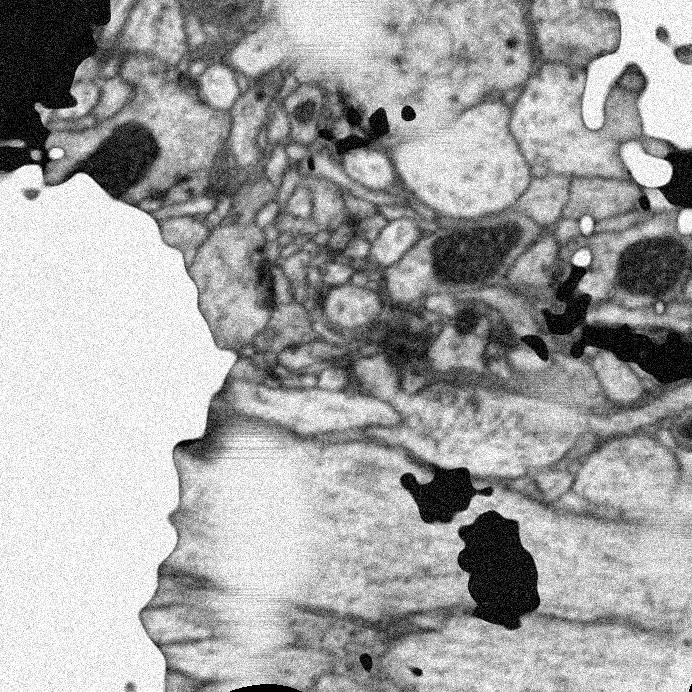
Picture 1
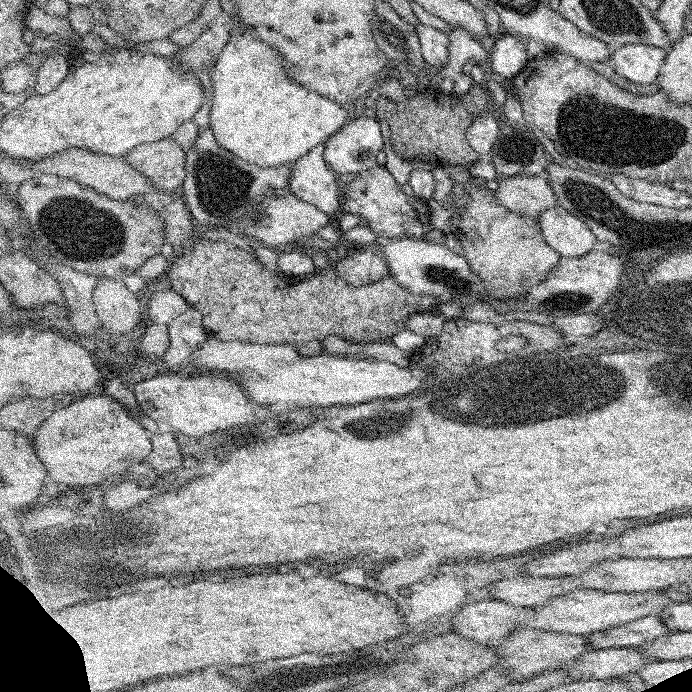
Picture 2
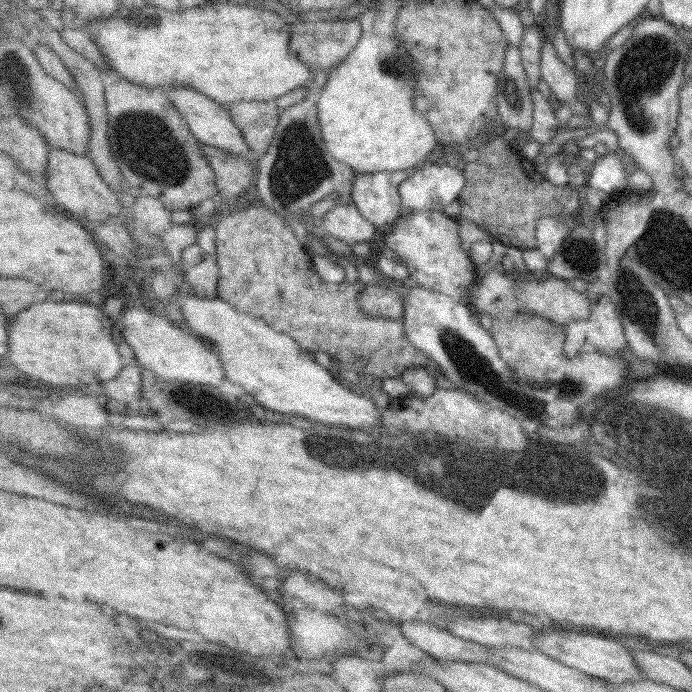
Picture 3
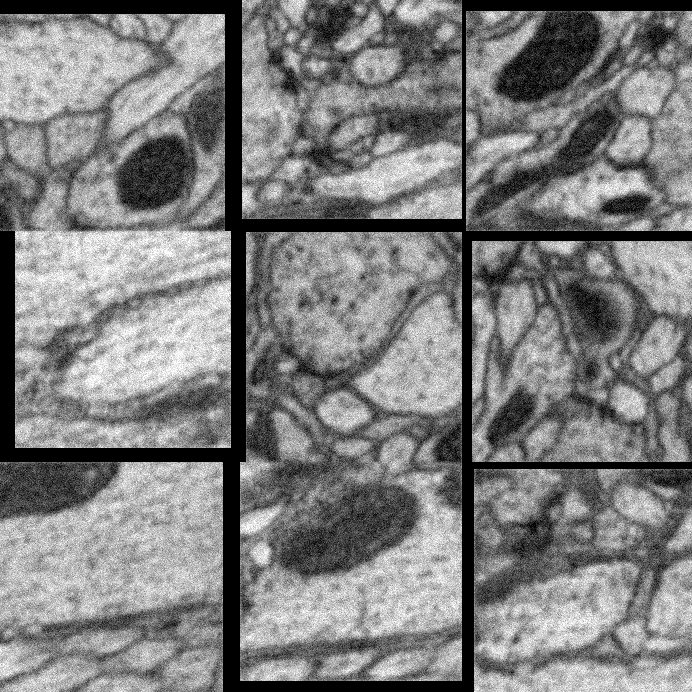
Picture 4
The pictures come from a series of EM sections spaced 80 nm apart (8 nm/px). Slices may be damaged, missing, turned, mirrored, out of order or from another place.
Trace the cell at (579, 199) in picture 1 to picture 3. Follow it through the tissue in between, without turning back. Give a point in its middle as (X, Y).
(259, 120)

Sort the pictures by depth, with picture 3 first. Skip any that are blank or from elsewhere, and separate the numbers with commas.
3, 2, 4, 1

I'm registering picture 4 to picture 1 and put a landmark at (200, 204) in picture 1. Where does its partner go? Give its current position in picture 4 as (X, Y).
(649, 54)

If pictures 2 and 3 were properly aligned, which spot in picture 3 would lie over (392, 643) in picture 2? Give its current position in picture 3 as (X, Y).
(255, 654)

